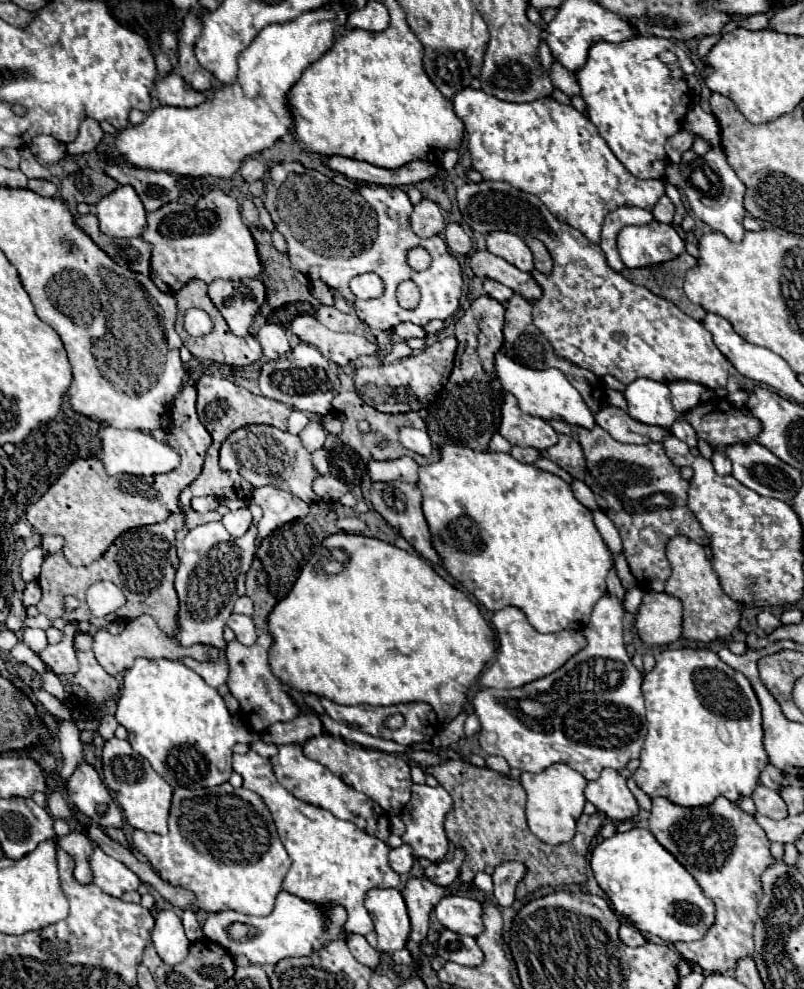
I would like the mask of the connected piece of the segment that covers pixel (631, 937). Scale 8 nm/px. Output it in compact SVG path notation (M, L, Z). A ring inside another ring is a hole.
M625 923L625 925L619 927L619 937L629 947L639 947L639 945L645 945L647 943L645 935L635 925L631 925L631 923Z

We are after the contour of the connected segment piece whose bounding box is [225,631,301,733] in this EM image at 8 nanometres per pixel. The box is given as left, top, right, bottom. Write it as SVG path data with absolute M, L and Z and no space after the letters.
M263 631L257 637L255 645L251 647L241 645L239 641L231 641L225 647L227 661L229 661L229 679L227 679L229 691L241 703L243 723L247 723L247 727L253 729L255 733L263 733L269 725L277 721L291 721L301 711L295 699L285 691L283 683L271 671L271 665L269 665L271 645L273 645L273 635L269 631Z

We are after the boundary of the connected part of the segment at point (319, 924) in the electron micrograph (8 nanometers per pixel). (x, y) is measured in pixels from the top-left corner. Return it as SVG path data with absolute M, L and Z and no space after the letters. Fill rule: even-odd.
M281 891L275 901L275 909L267 917L251 917L237 911L221 911L207 917L203 933L207 939L219 943L231 955L245 955L255 965L277 965L287 957L307 957L325 947L329 941L345 939L347 911L343 905L315 905L293 893Z

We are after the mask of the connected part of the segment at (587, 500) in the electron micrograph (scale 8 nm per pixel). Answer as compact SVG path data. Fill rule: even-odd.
M573 481L573 483L571 483L571 489L575 491L575 497L577 497L587 509L591 509L591 511L597 511L597 509L599 509L593 491L591 491L583 481Z

